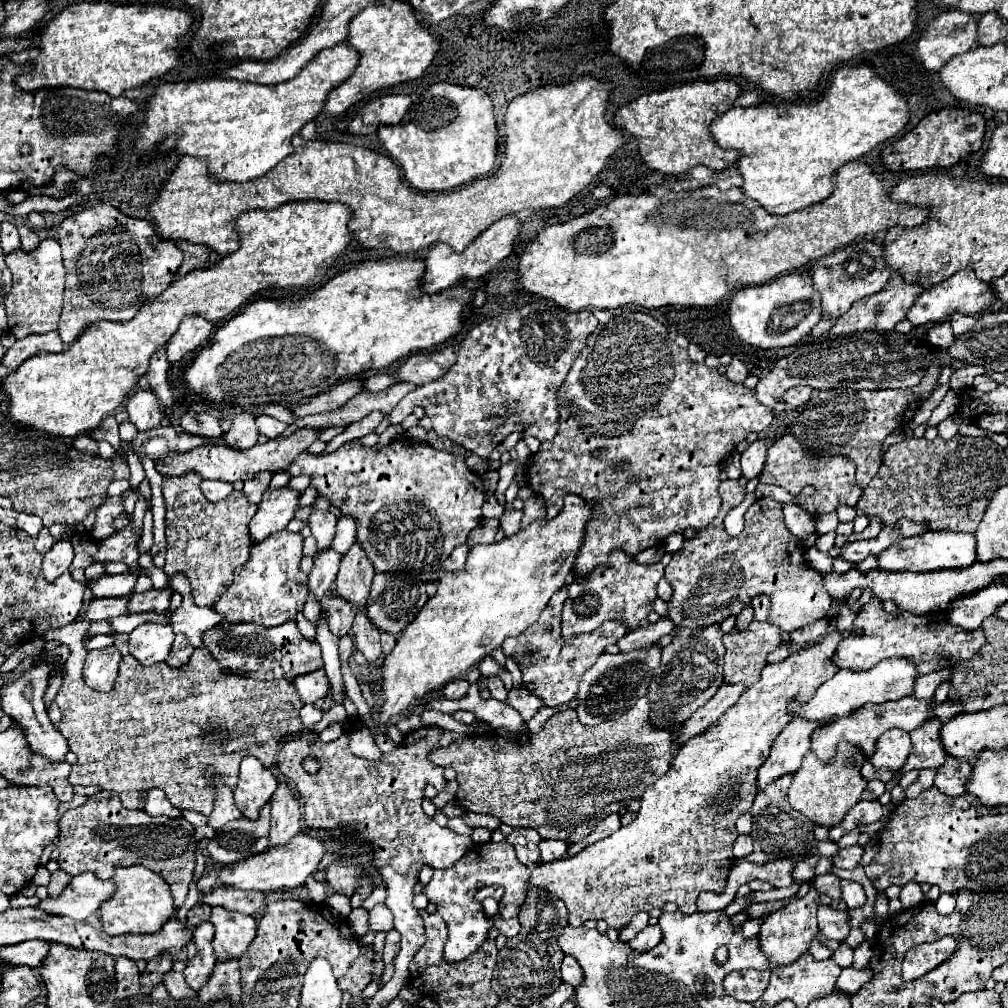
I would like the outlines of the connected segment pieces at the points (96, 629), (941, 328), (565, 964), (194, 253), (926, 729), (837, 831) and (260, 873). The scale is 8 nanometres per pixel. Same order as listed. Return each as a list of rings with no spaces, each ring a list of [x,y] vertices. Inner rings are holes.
[[[102,619],[102,621],[94,621],[88,629],[88,635],[96,635],[96,633],[106,633],[106,635],[114,635],[114,629],[110,625],[110,621]]]
[[[948,321],[938,323],[928,331],[928,341],[940,349],[948,349],[952,345],[952,339],[954,339],[954,333],[952,333],[952,327]]]
[[[568,955],[562,961],[562,981],[572,987],[578,987],[584,981],[584,973],[580,971],[580,965],[576,963],[576,959],[572,959]]]
[[[180,243],[180,249],[184,251],[184,261],[176,271],[176,279],[184,277],[186,273],[190,273],[194,269],[200,269],[200,267],[204,267],[208,263],[208,257],[210,257],[208,247],[194,245],[194,243]]]
[[[928,719],[924,727],[916,727],[916,731],[910,731],[912,739],[912,751],[904,767],[900,769],[910,771],[910,769],[926,769],[926,767],[940,767],[946,759],[946,751],[942,747],[942,741],[938,737],[940,731],[938,719]]]
[[[858,801],[852,811],[838,823],[836,827],[830,829],[830,841],[838,841],[844,833],[856,829],[860,823],[874,823],[882,817],[882,805],[878,801]]]
[[[298,833],[284,847],[264,851],[260,855],[254,855],[242,863],[236,863],[236,865],[228,865],[224,869],[204,871],[204,875],[198,881],[198,889],[202,893],[208,893],[210,887],[216,883],[226,883],[226,885],[234,885],[240,889],[254,889],[254,891],[274,891],[274,889],[298,887],[298,885],[304,885],[304,881],[318,871],[324,853],[326,853],[326,841],[312,837],[308,833]]]

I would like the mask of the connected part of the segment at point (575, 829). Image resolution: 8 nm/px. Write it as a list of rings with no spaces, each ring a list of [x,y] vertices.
[[[640,697],[620,719],[588,727],[578,721],[574,709],[564,709],[550,717],[536,735],[524,733],[512,739],[504,739],[496,733],[466,735],[446,747],[434,747],[434,751],[430,751],[430,759],[436,765],[452,767],[456,771],[456,779],[460,783],[456,803],[462,805],[464,811],[490,813],[512,827],[532,827],[542,839],[578,843],[584,841],[602,819],[626,809],[632,801],[640,799],[652,783],[668,773],[678,747],[670,731],[650,725],[648,713],[650,701]]]

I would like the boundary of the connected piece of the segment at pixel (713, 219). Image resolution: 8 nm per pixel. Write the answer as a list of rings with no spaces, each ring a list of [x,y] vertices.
[[[852,161],[846,163],[844,167],[840,167],[840,171],[836,171],[836,189],[832,193],[832,197],[824,199],[824,203],[816,203],[816,207],[806,207],[804,211],[796,211],[796,213],[788,213],[788,215],[770,215],[768,211],[764,211],[764,207],[760,207],[756,201],[752,201],[750,197],[746,197],[738,187],[730,187],[728,191],[722,191],[718,187],[702,187],[702,189],[690,189],[690,191],[680,191],[680,193],[666,193],[664,197],[654,197],[654,195],[622,195],[622,197],[614,197],[610,199],[606,205],[596,207],[590,213],[584,213],[572,221],[566,223],[558,223],[558,225],[550,225],[540,229],[540,233],[526,245],[526,249],[518,255],[518,283],[520,289],[530,293],[530,295],[540,295],[544,299],[550,299],[554,303],[558,303],[560,307],[564,307],[566,311],[580,311],[580,309],[624,309],[624,307],[644,307],[644,309],[658,309],[658,307],[666,307],[666,305],[682,305],[682,307],[712,307],[716,303],[720,303],[728,293],[732,293],[734,289],[746,287],[746,285],[762,285],[774,277],[778,277],[784,271],[796,271],[824,255],[830,255],[836,249],[846,247],[850,241],[860,241],[866,235],[876,235],[880,231],[886,231],[894,225],[901,223],[906,227],[919,227],[928,218],[928,211],[924,207],[910,205],[896,205],[888,199],[888,191],[880,189],[880,177],[864,163],[860,161]]]

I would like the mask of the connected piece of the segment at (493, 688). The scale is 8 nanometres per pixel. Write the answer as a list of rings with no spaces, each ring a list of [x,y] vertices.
[[[490,677],[490,679],[488,679],[488,689],[490,689],[490,693],[492,693],[494,699],[506,701],[508,691],[506,691],[506,687],[504,687],[504,683],[502,683],[500,677]]]

